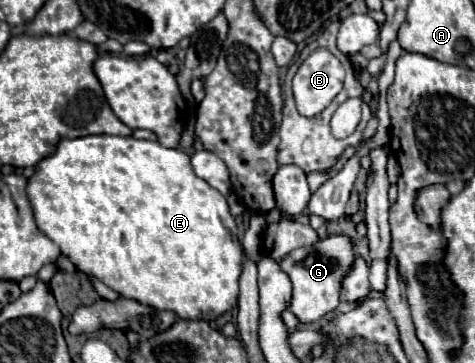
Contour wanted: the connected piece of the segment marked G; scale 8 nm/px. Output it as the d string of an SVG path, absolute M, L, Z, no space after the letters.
M330 235L310 247L302 247L292 251L286 259L280 261L280 267L284 273L292 279L292 303L290 311L304 323L314 323L326 313L334 311L340 303L340 281L344 279L344 273L352 269L352 261L356 261L354 243L348 235Z

